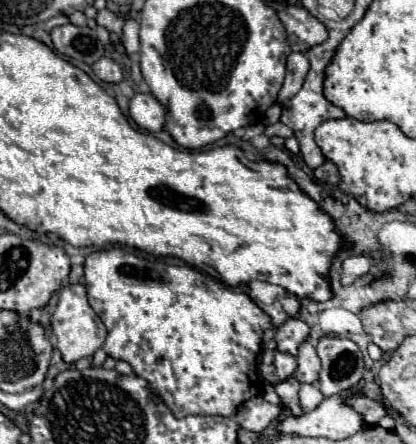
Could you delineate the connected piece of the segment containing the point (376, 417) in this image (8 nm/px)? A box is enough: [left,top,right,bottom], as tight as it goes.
[343,392,387,426]

